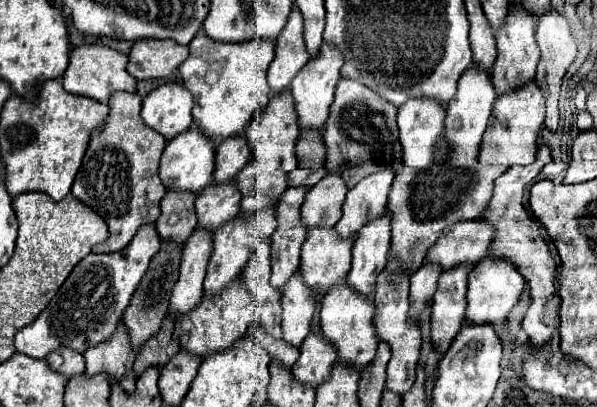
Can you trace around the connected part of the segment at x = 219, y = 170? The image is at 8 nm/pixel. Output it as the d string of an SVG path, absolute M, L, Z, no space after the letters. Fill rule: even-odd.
M230 136L216 148L214 182L230 182L250 160L250 140L244 136Z

